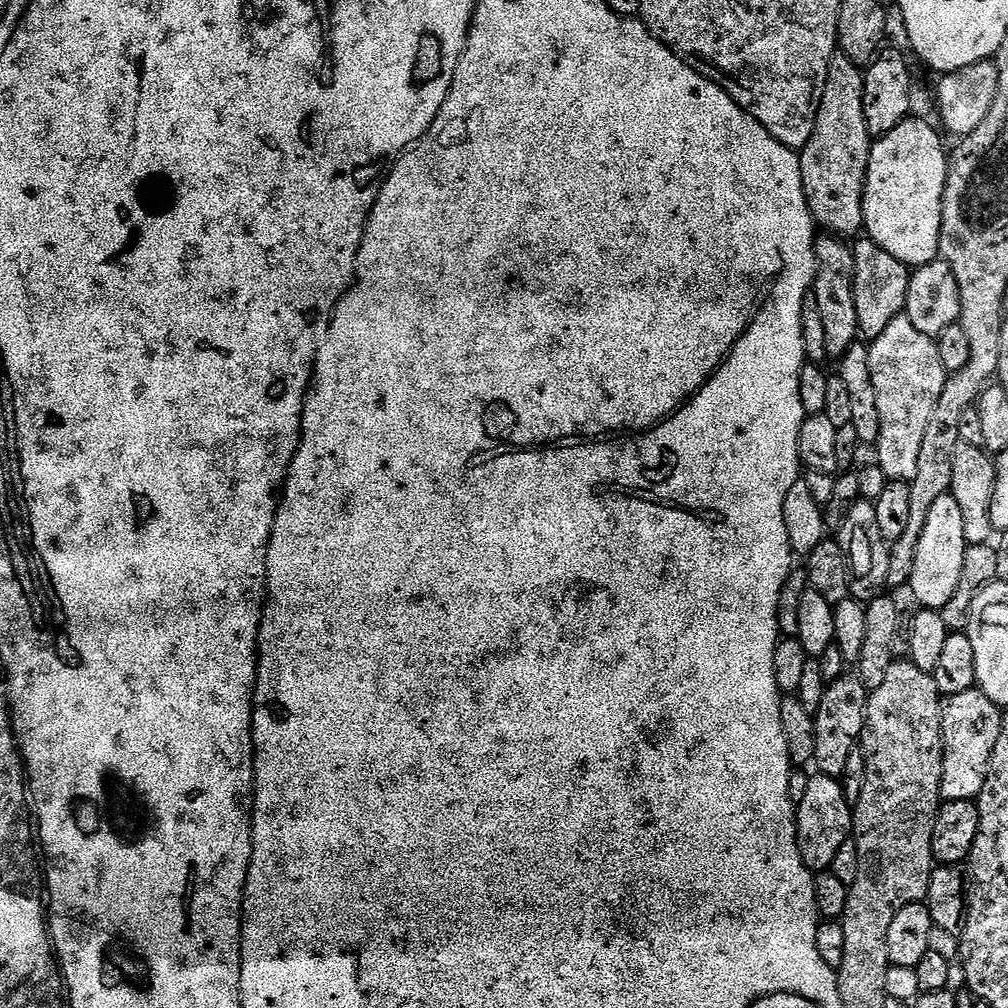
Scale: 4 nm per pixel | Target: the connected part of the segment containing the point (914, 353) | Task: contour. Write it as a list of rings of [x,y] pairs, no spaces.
[[[906,315],[894,318],[876,340],[868,344],[870,354],[870,382],[874,382],[874,395],[878,397],[880,433],[874,445],[875,463],[887,481],[911,482],[918,474],[918,454],[930,414],[942,398],[950,373],[943,368],[939,346],[931,336],[917,330]]]

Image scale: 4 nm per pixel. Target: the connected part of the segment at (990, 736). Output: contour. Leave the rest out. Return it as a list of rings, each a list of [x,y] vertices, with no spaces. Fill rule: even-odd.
[[[977,687],[962,690],[962,694],[943,697],[942,700],[942,734],[944,735],[944,761],[942,762],[941,801],[963,800],[975,801],[982,794],[982,786],[986,786],[988,767],[994,754],[994,746],[998,746],[998,734],[1002,734],[1002,709]]]

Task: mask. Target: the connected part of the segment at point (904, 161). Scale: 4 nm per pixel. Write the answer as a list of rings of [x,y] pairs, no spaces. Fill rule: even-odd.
[[[909,118],[894,126],[890,134],[879,137],[872,145],[864,187],[862,214],[867,239],[912,270],[940,256],[942,194],[950,152],[944,149],[945,137],[933,124]]]

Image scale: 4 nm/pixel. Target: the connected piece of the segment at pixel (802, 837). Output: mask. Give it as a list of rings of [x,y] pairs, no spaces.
[[[813,775],[806,786],[806,798],[796,804],[796,837],[802,862],[813,874],[831,869],[834,854],[849,843],[852,809],[846,802],[841,781],[834,776]]]

